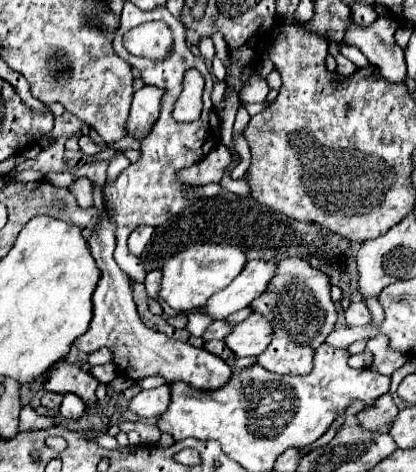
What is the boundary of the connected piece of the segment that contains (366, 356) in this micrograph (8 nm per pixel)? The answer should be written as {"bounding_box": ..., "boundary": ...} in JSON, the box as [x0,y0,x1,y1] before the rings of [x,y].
{"bounding_box":[348,349,372,369],"boundary":[[[366,349],[364,353],[360,353],[360,355],[352,355],[350,359],[348,359],[348,365],[352,367],[352,369],[364,369],[364,367],[370,367],[370,363],[372,363],[372,353]]]}

